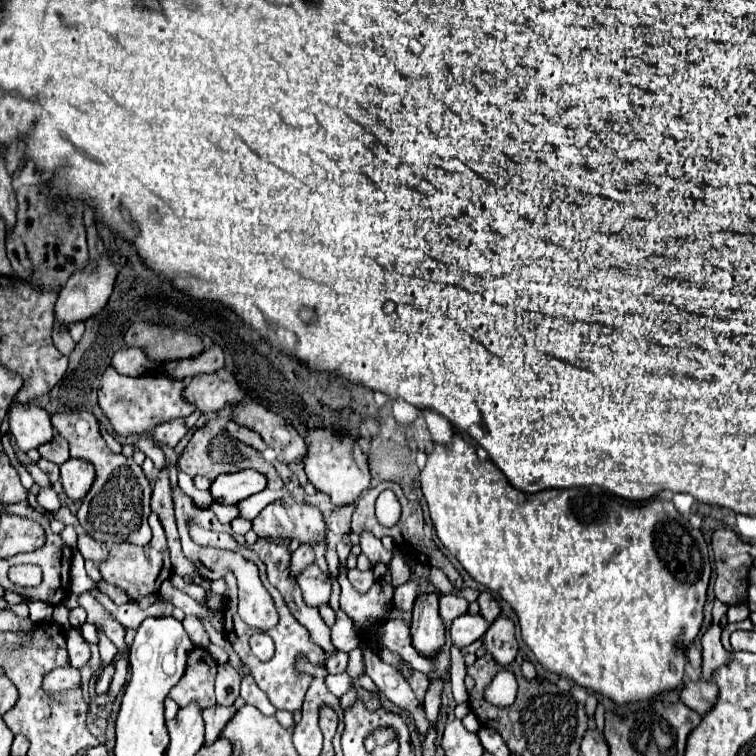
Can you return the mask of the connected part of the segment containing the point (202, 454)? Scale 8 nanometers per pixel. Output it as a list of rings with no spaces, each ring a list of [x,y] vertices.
[[[208,420],[208,424],[204,428],[198,428],[194,432],[194,436],[190,438],[188,446],[184,448],[184,452],[180,454],[178,458],[178,468],[182,472],[186,472],[188,476],[196,476],[196,474],[202,474],[210,480],[214,480],[218,474],[222,472],[240,472],[240,470],[246,470],[246,468],[252,468],[256,472],[262,472],[268,480],[268,486],[270,490],[282,490],[284,482],[282,478],[278,476],[278,472],[274,470],[274,466],[270,462],[266,462],[262,458],[262,454],[238,440],[232,440],[232,436],[228,436],[228,432],[218,424],[218,420]]]

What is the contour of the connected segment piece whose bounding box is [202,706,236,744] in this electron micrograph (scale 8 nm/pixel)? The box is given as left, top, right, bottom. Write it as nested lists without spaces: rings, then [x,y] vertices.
[[[214,706],[208,710],[202,710],[202,718],[204,718],[204,726],[206,726],[204,744],[214,742],[220,736],[222,728],[234,716],[234,712],[236,712],[236,708],[224,708],[224,706]]]

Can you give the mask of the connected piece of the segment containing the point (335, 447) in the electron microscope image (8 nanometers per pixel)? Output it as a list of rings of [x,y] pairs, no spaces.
[[[312,418],[306,422],[308,426],[308,454],[304,458],[304,470],[310,480],[310,484],[318,490],[330,496],[334,506],[350,506],[356,502],[356,498],[370,488],[370,468],[368,460],[362,454],[360,446],[352,438],[336,438],[332,434],[320,436],[320,420]]]

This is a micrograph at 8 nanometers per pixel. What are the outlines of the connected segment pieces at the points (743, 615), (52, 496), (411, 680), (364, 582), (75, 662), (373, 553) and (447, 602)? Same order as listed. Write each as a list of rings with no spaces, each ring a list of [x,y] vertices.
[[[730,606],[728,608],[728,622],[734,624],[734,622],[740,622],[740,620],[746,620],[750,614],[748,606]]]
[[[40,488],[40,494],[38,494],[38,504],[40,506],[44,506],[46,510],[58,510],[62,504],[60,504],[60,500],[58,500],[58,496],[56,496],[56,492],[52,490],[52,488]]]
[[[412,670],[412,676],[408,676],[406,680],[408,680],[408,684],[412,686],[414,694],[418,696],[418,702],[420,702],[420,704],[424,704],[424,694],[426,694],[426,688],[428,688],[428,684],[430,684],[428,676],[424,676],[422,672]]]
[[[356,568],[356,570],[348,570],[348,580],[352,582],[352,586],[354,586],[358,592],[368,592],[368,590],[372,588],[372,584],[376,582],[374,576],[372,576],[372,570],[360,572],[358,568]]]
[[[74,628],[66,636],[66,646],[71,666],[80,669],[90,659],[90,648],[88,648],[88,644],[80,636],[80,632],[76,632]]]
[[[362,532],[360,534],[360,548],[362,548],[362,554],[368,556],[368,560],[370,560],[372,566],[376,566],[378,562],[388,564],[390,558],[392,558],[392,552],[384,550],[382,542],[378,538],[374,538],[370,532]]]
[[[440,596],[440,616],[444,622],[450,622],[458,616],[462,616],[462,612],[468,610],[468,602],[464,598],[458,596]]]

